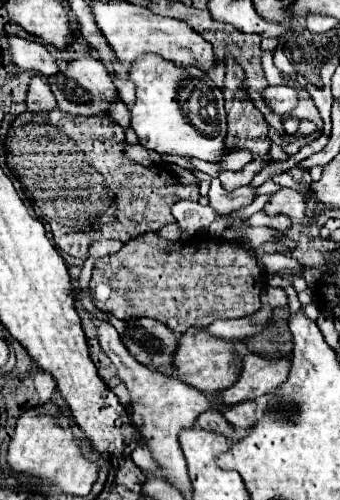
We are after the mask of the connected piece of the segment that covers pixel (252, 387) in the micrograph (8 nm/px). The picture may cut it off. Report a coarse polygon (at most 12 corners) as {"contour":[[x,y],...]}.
{"contour":[[243,357],[243,373],[221,391],[223,407],[253,401],[285,383],[291,361]]}

